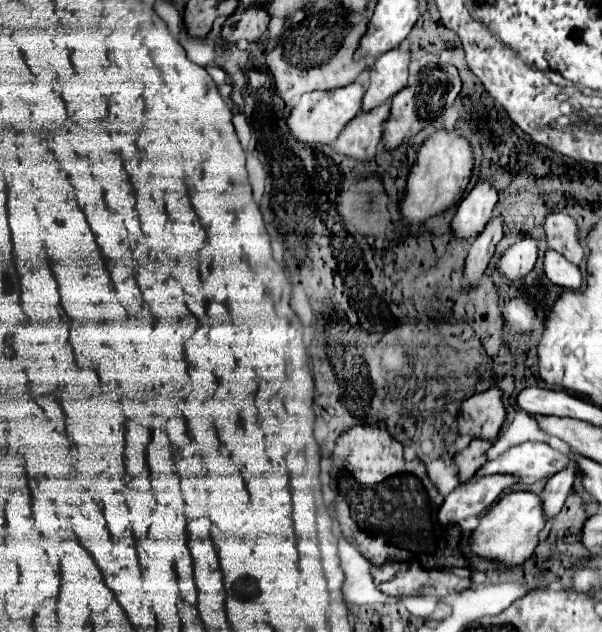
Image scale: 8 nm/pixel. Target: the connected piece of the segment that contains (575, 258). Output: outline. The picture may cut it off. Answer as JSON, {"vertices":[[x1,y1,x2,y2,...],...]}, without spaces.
{"vertices":[[550,214,544,222,544,230,548,236,548,246,572,264,580,264,586,256,582,244,580,244,580,234,576,222,568,214]]}

